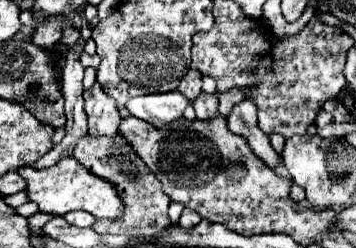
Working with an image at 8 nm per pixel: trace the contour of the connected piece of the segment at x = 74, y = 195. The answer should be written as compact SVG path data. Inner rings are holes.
M63 157L59 163L55 163L53 167L47 167L47 169L19 167L17 173L27 183L29 201L37 203L41 213L51 213L51 215L61 217L67 211L83 209L83 211L89 211L93 217L107 217L107 219L115 219L123 213L123 203L121 203L115 187L109 181L91 175L73 157Z

